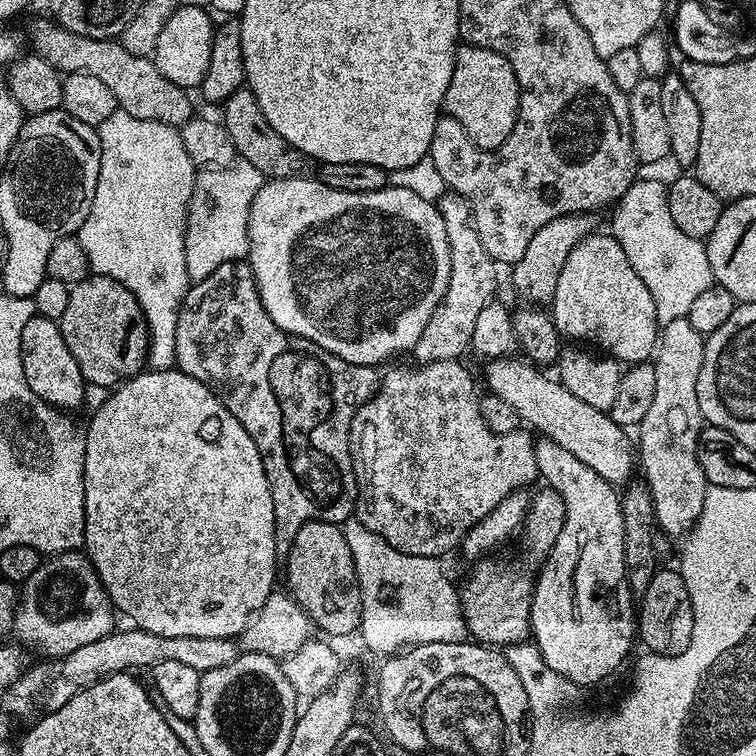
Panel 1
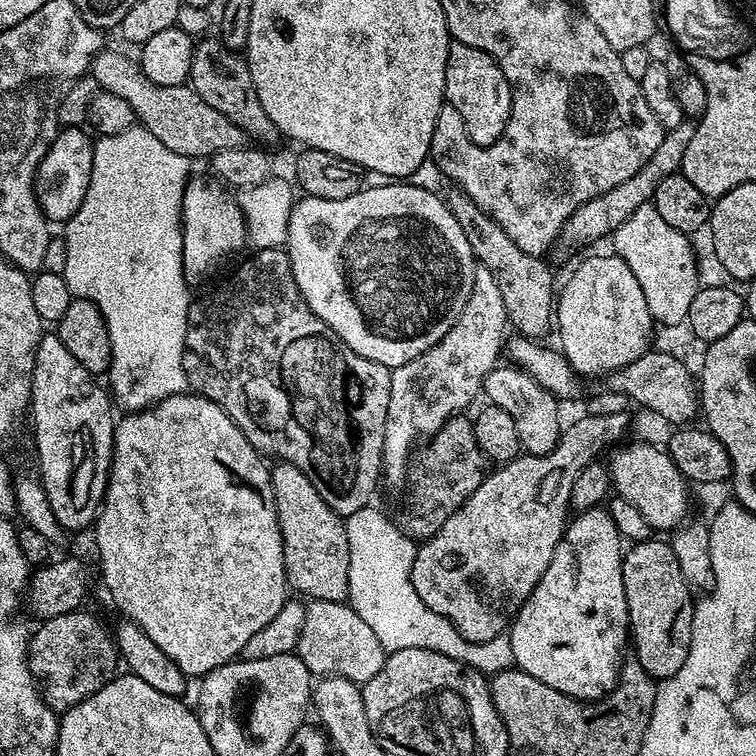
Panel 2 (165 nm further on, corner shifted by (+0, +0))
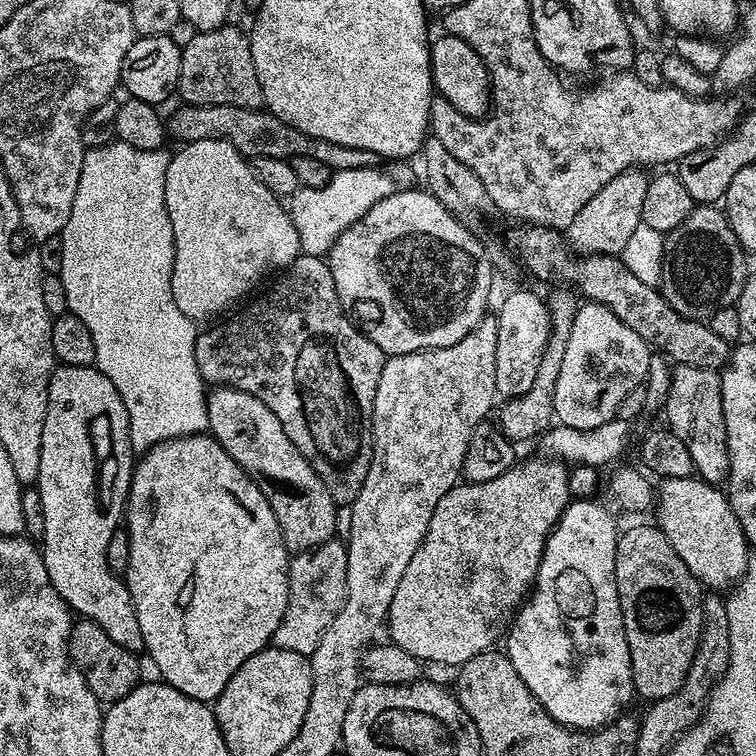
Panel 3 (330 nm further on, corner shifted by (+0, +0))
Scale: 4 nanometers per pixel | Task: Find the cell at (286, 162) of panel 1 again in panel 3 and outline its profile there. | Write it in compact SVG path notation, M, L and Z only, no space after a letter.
M225 26L215 28L209 32L197 32L194 39L185 48L180 49L182 54L182 74L178 96L184 104L221 104L222 106L242 106L243 108L264 108L262 86L258 82L258 74L254 70L254 58L250 54L250 36L240 28Z

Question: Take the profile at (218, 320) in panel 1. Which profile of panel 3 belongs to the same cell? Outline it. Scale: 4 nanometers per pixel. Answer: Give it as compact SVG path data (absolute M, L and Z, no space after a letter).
M301 254L276 278L272 289L262 293L245 312L197 335L194 354L200 377L205 385L237 388L266 402L337 505L351 506L366 482L366 470L370 470L372 403L386 357L341 306L327 259Z

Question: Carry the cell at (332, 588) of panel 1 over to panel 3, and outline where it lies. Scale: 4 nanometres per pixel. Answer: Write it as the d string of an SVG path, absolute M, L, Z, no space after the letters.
M216 386L207 393L208 432L242 466L242 470L256 483L258 490L266 494L274 518L278 518L280 533L289 553L308 552L333 539L336 533L336 511L338 505L333 500L322 478L306 462L306 458L290 442L282 422L274 415L274 410L266 406L254 394L246 394L237 388Z

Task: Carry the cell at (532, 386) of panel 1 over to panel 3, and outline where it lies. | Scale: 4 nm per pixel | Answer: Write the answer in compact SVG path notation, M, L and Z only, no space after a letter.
M695 475L661 479L654 496L655 512L655 523L666 542L674 546L674 554L686 562L686 570L690 570L705 589L728 590L744 577L750 545L723 487L708 484Z

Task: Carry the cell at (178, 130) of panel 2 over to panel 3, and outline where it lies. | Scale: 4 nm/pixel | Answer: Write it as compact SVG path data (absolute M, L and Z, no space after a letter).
M184 104L166 120L166 128L180 142L199 140L228 140L245 158L314 158L333 172L379 168L382 158L370 150L358 150L354 146L338 146L338 142L326 142L326 138L314 138L278 118L264 108L243 108L221 104Z

